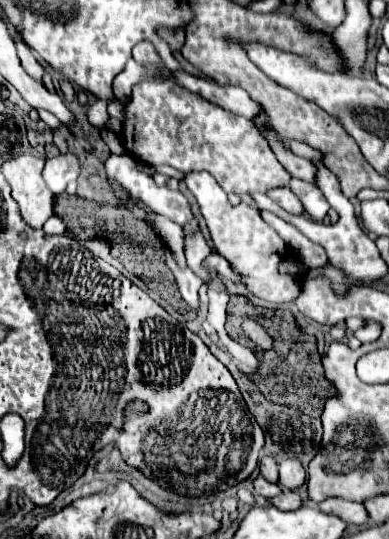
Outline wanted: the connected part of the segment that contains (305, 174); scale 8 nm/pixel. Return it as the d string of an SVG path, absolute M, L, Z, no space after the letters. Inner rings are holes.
M264 126L262 128L262 134L264 138L268 140L272 152L276 154L278 162L282 162L282 166L294 176L294 178L300 178L300 180L306 180L306 182L314 182L314 164L302 156L296 156L288 146L286 142L280 138L280 134L272 128L272 126Z

